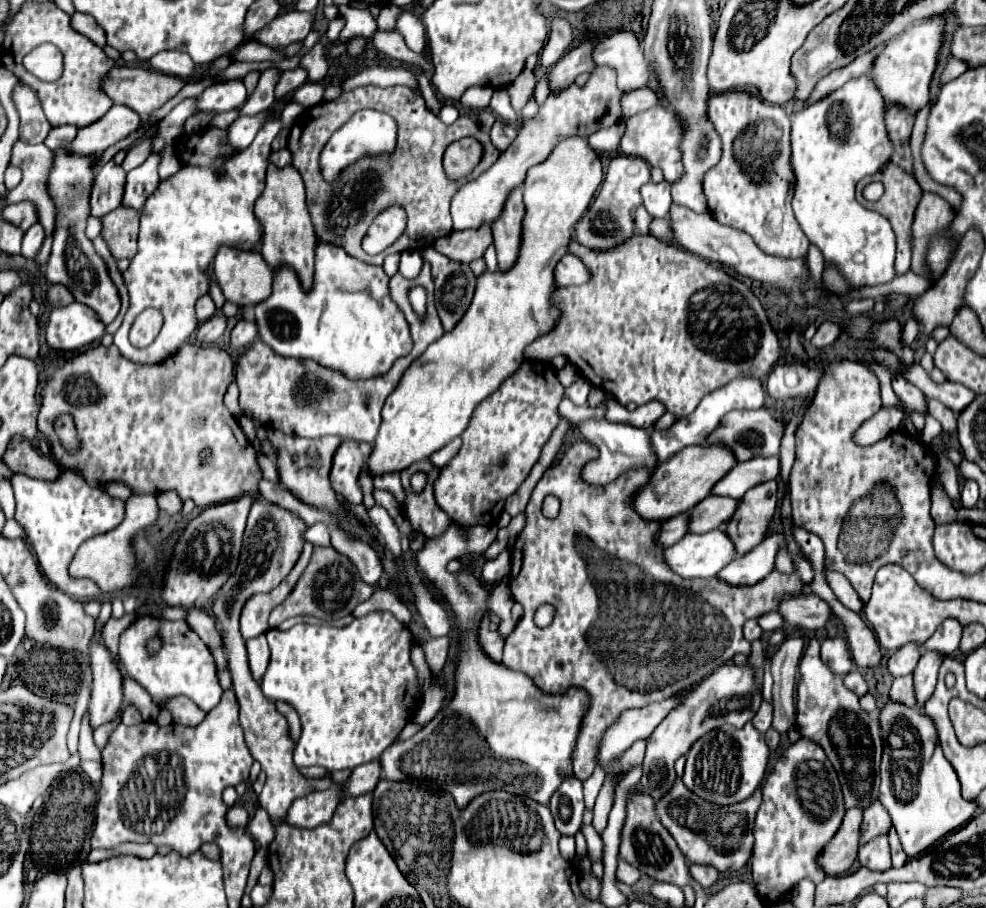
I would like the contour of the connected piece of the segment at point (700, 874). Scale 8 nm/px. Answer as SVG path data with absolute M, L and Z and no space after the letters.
M691 865L689 871L691 871L691 877L693 877L703 889L709 889L709 887L717 881L717 875L719 875L719 871L713 869L713 867L709 867L709 865Z

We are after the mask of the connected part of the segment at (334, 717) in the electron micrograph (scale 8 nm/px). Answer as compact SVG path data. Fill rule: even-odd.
M387 611L359 617L343 629L329 625L295 625L289 631L271 629L267 631L267 641L271 661L261 679L261 691L267 699L291 703L299 711L303 733L293 753L297 767L319 765L329 771L341 771L379 759L421 701L417 673L409 659L411 633Z

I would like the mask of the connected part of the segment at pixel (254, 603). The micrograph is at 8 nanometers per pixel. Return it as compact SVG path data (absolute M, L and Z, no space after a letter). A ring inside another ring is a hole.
M305 543L297 565L293 567L293 571L273 591L257 593L257 597L251 597L251 599L245 601L245 607L241 611L241 635L245 639L259 637L259 635L263 635L267 631L267 617L269 617L271 609L275 609L279 603L283 603L287 593L293 591L297 579L301 577L301 573L309 565L313 547L315 547L313 543Z

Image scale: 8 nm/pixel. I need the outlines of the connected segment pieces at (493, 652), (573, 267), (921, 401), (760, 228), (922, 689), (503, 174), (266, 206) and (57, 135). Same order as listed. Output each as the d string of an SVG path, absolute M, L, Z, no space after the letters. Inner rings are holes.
M483 618L481 620L481 629L479 629L479 641L481 641L481 647L485 649L485 653L491 657L491 659L497 659L501 661L501 653L503 653L503 635L499 631L491 631L489 629L489 619Z
M567 253L555 267L555 283L557 285L581 285L589 281L589 271L587 267L581 263L581 259L577 259L573 253Z
M893 381L893 391L909 409L919 409L925 413L925 395L915 385L907 381Z
M727 91L727 93L717 93L717 95L709 97L707 115L723 143L723 155L721 155L717 167L711 167L703 179L703 191L707 197L709 213L721 225L731 225L731 227L741 229L747 235L751 235L755 245L767 255L777 255L777 257L787 257L787 259L805 257L809 239L805 239L805 233L801 231L801 227L795 225L793 215L785 213L787 195L795 187L793 169L789 163L791 123L789 123L787 111L781 105L769 105L761 97L755 97L747 91ZM783 217L789 217L793 223L787 225L783 221Z
M925 651L921 655L921 659L919 659L919 663L913 671L913 675L915 675L915 695L917 695L919 705L923 705L927 701L927 697L933 693L935 683L937 683L937 673L939 673L943 659L945 657L939 657L933 651Z
M597 67L583 87L571 83L569 87L565 87L565 91L557 91L557 95L549 95L533 119L521 121L517 139L509 145L507 151L501 153L497 163L455 193L451 201L453 229L471 229L471 227L479 227L485 221L493 223L503 211L503 203L509 191L521 185L525 181L527 169L543 163L553 151L553 145L557 145L563 137L575 133L581 137L589 137L599 129L607 129L623 121L625 119L621 111L623 95L625 93L617 87L617 73L611 67Z
M269 165L267 169L267 181L261 197L255 203L255 215L261 219L261 255L269 263L269 267L277 265L291 265L299 277L305 289L309 289L313 281L313 247L317 243L313 223L309 219L309 209L305 201L305 187L301 183L301 175L293 165L277 167Z
M61 125L61 127L53 127L45 139L45 145L53 151L61 149L61 147L69 147L69 143L73 141L73 137L77 135L77 127L73 125Z

